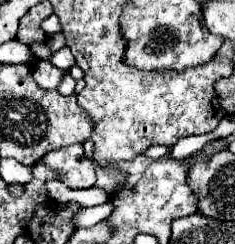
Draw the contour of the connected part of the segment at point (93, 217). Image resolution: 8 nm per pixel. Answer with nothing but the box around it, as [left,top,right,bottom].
[73,198,113,228]

